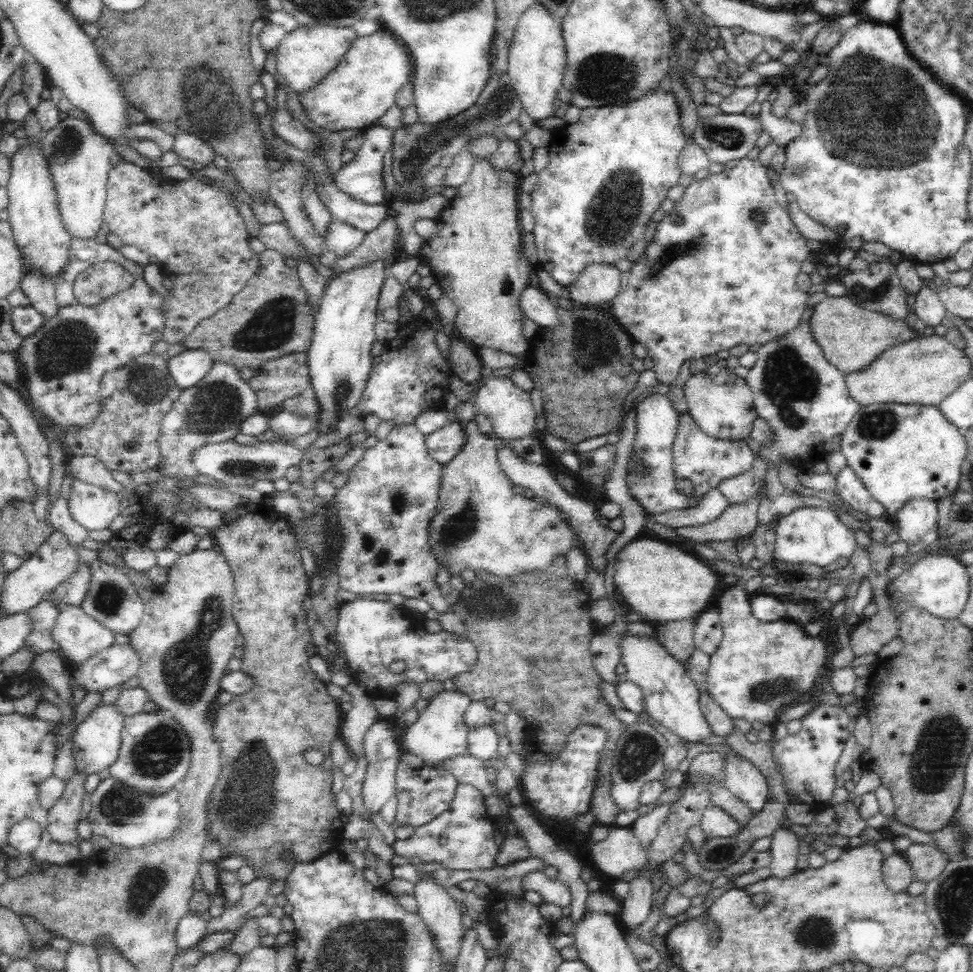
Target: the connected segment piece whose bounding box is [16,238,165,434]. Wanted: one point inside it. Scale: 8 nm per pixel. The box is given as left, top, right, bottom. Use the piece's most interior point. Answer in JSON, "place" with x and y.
{"place":[62,364]}

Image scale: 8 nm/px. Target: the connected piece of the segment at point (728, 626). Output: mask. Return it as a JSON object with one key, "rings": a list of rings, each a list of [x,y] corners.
{"rings":[[[736,580],[735,586],[718,597],[717,607],[723,624],[723,639],[710,658],[706,691],[730,719],[744,719],[755,727],[775,726],[779,722],[781,711],[786,706],[798,704],[796,702],[800,700],[800,696],[812,690],[814,682],[823,678],[821,670],[831,657],[828,656],[824,640],[820,639],[819,635],[808,635],[803,624],[791,617],[784,616],[774,622],[758,620],[752,614],[750,598],[744,592],[744,584],[743,581]]]}

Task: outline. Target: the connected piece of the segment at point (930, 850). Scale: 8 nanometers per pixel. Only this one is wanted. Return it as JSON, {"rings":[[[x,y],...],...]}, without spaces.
{"rings":[[[912,843],[902,854],[910,863],[914,879],[929,882],[936,878],[948,862],[936,845],[927,843]]]}

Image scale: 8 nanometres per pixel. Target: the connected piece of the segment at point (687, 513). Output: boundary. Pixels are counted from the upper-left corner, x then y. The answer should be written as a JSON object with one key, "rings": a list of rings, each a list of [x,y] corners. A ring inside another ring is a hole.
{"rings":[[[711,488],[700,499],[696,507],[652,514],[653,516],[650,522],[644,522],[642,531],[644,528],[652,529],[649,527],[650,523],[653,525],[663,524],[671,528],[676,528],[676,526],[685,527],[707,524],[718,519],[728,506],[726,498],[717,491],[717,488]]]}

